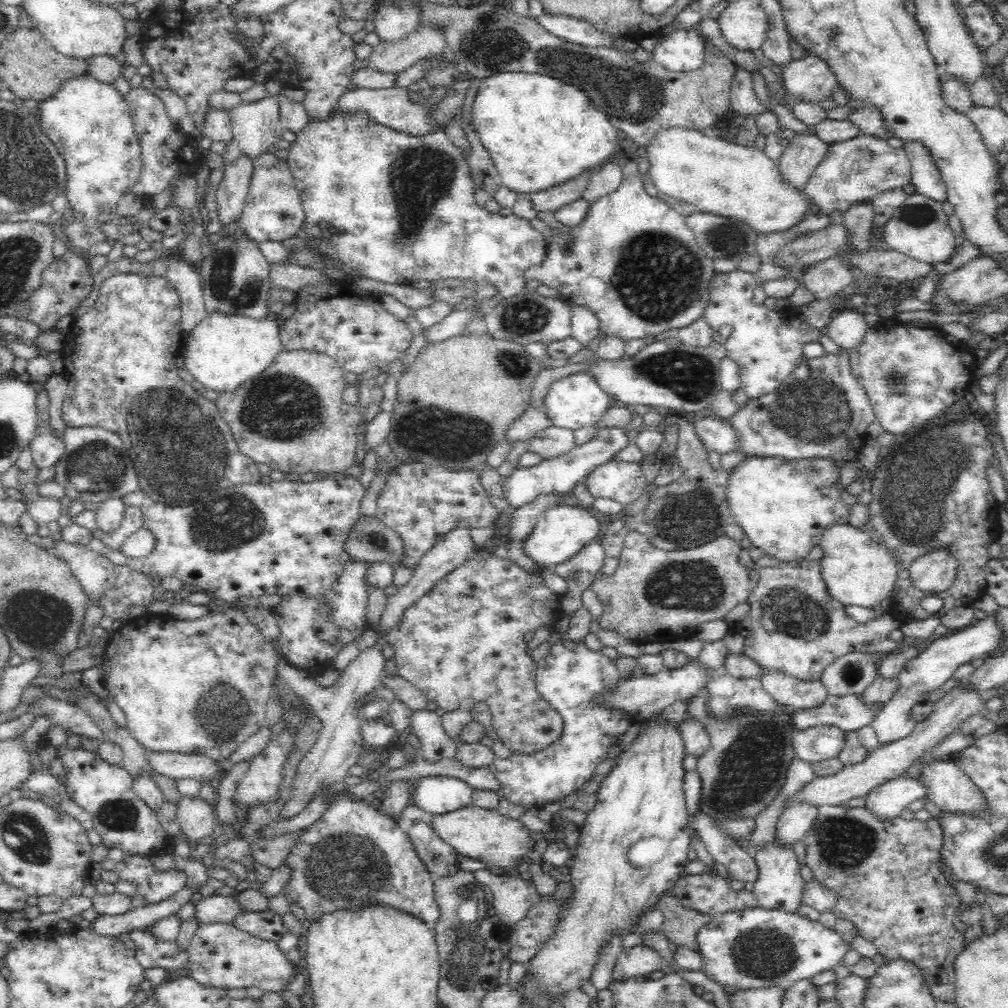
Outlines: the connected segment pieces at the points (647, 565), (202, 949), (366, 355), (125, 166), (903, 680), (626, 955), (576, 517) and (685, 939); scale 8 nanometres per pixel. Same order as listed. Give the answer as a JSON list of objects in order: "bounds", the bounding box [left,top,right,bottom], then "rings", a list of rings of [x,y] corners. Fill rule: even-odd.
[{"bounds":[589,532,754,642],"rings":[[[629,532],[621,546],[619,566],[614,576],[600,579],[598,575],[589,587],[604,607],[599,617],[601,629],[618,632],[632,642],[683,640],[695,634],[696,626],[724,619],[738,604],[747,603],[754,588],[746,566],[738,558],[741,547],[739,541],[724,534],[689,550],[664,551],[655,548],[643,534]]]},{"bounds":[185,923,305,992],"rings":[[[201,923],[198,930],[194,932],[187,951],[190,960],[185,968],[188,969],[189,976],[206,987],[258,988],[262,992],[282,992],[288,988],[290,980],[294,980],[301,971],[302,974],[305,974],[304,966],[290,961],[276,941],[262,940],[252,936],[242,929],[236,928],[233,923]]]},{"bounds":[280,275,414,375],"rings":[[[336,275],[331,280],[324,279],[302,285],[297,288],[293,303],[296,305],[296,314],[292,318],[287,318],[280,330],[283,351],[303,349],[324,353],[333,358],[346,373],[354,372],[359,375],[368,372],[377,373],[380,368],[400,360],[413,344],[414,336],[406,322],[398,320],[396,316],[386,311],[377,294],[364,287],[356,287],[351,279]]]},{"bounds":[37,73,141,252],"rings":[[[88,73],[66,80],[51,98],[44,101],[44,104],[39,104],[37,108],[42,110],[42,118],[38,117],[38,121],[42,122],[42,131],[52,140],[65,160],[68,180],[64,194],[68,198],[68,205],[76,216],[82,217],[81,221],[73,221],[63,228],[66,243],[69,248],[88,252],[91,246],[104,242],[107,238],[104,232],[100,231],[101,224],[96,219],[99,209],[110,209],[114,214],[117,203],[127,194],[126,187],[134,182],[139,173],[141,151],[134,131],[133,116],[124,96],[118,94],[114,83],[101,82]]]},{"bounds":[870,592,1006,746],"rings":[[[986,592],[980,596],[973,607],[986,612],[986,618],[977,620],[974,625],[964,630],[949,632],[944,636],[935,636],[926,642],[916,658],[906,662],[898,676],[899,690],[896,695],[890,697],[888,702],[884,703],[884,708],[876,714],[876,718],[873,718],[870,724],[876,731],[880,746],[892,744],[912,734],[916,722],[911,719],[911,708],[922,701],[922,696],[944,685],[948,679],[953,677],[953,671],[958,666],[972,662],[976,658],[982,660],[1000,653],[999,651],[1006,642],[1006,633],[997,616],[1001,607],[995,602],[994,597]]]},{"bounds":[613,944,664,980],"rings":[[[638,944],[631,948],[622,947],[614,967],[613,980],[644,976],[654,970],[660,970],[664,963],[664,957],[659,955],[656,949],[646,947],[644,944]]]},{"bounds":[523,505,599,569],"rings":[[[556,505],[540,513],[530,532],[530,538],[523,545],[526,555],[545,569],[550,564],[560,565],[578,555],[590,542],[599,539],[599,516],[591,509],[574,505]]]},{"bounds":[656,888,713,957],"rings":[[[673,888],[661,892],[656,905],[662,911],[661,929],[669,941],[677,946],[689,948],[702,957],[702,949],[698,945],[698,932],[712,922],[713,916],[683,905]]]}]

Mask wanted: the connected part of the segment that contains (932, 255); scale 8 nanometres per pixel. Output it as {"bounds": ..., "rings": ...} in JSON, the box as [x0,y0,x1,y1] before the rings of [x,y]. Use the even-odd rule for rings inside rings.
{"bounds":[882,194,960,264],"rings":[[[922,194],[908,195],[902,207],[893,213],[893,216],[882,228],[882,249],[896,250],[906,256],[930,264],[946,262],[948,258],[953,256],[960,242],[948,225],[948,218],[949,216],[946,216],[940,203],[924,197]]]}

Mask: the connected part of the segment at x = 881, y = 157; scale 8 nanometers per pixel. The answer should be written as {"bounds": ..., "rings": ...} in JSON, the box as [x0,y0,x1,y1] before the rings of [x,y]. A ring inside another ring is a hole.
{"bounds":[802,133,911,215],"rings":[[[880,133],[877,135],[858,134],[850,140],[830,142],[827,155],[812,171],[809,179],[802,188],[802,194],[808,198],[812,205],[818,205],[822,212],[828,215],[846,215],[850,208],[859,205],[872,205],[874,198],[886,190],[902,189],[910,183],[911,162],[904,149],[894,149],[888,145],[887,138]]]}

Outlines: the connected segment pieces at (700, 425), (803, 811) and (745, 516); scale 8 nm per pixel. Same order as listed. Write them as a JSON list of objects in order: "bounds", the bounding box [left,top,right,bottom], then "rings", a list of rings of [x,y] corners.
[{"bounds":[692,416,735,454],"rings":[[[709,416],[694,420],[692,424],[705,452],[726,454],[733,451],[735,436],[730,422]]]},{"bounds":[774,801,818,846],"rings":[[[794,801],[781,814],[774,836],[777,836],[782,843],[790,843],[794,846],[808,833],[814,820],[817,820],[818,808],[818,805],[808,803],[808,801]]]},{"bounds":[727,456,857,561],"rings":[[[780,456],[747,458],[727,473],[727,501],[733,520],[744,529],[745,536],[752,545],[764,554],[774,556],[780,561],[802,560],[819,544],[821,534],[833,524],[848,523],[849,510],[857,502],[857,497],[846,489],[840,491],[833,486],[840,474],[839,466],[828,459],[784,461]]]}]

